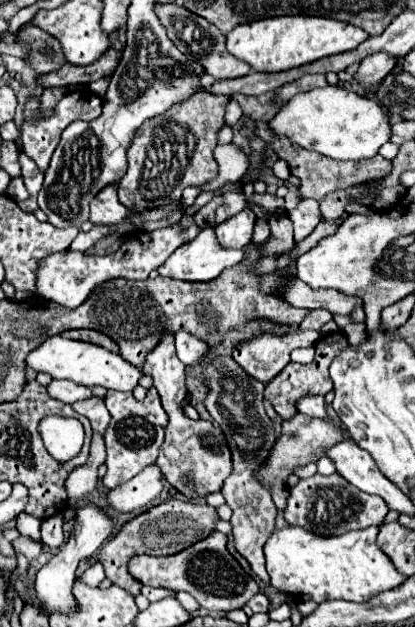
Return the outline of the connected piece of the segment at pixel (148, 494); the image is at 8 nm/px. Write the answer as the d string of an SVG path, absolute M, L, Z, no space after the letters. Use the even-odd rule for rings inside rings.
M157 464L109 492L109 506L117 512L133 512L151 504L163 490L163 474Z

